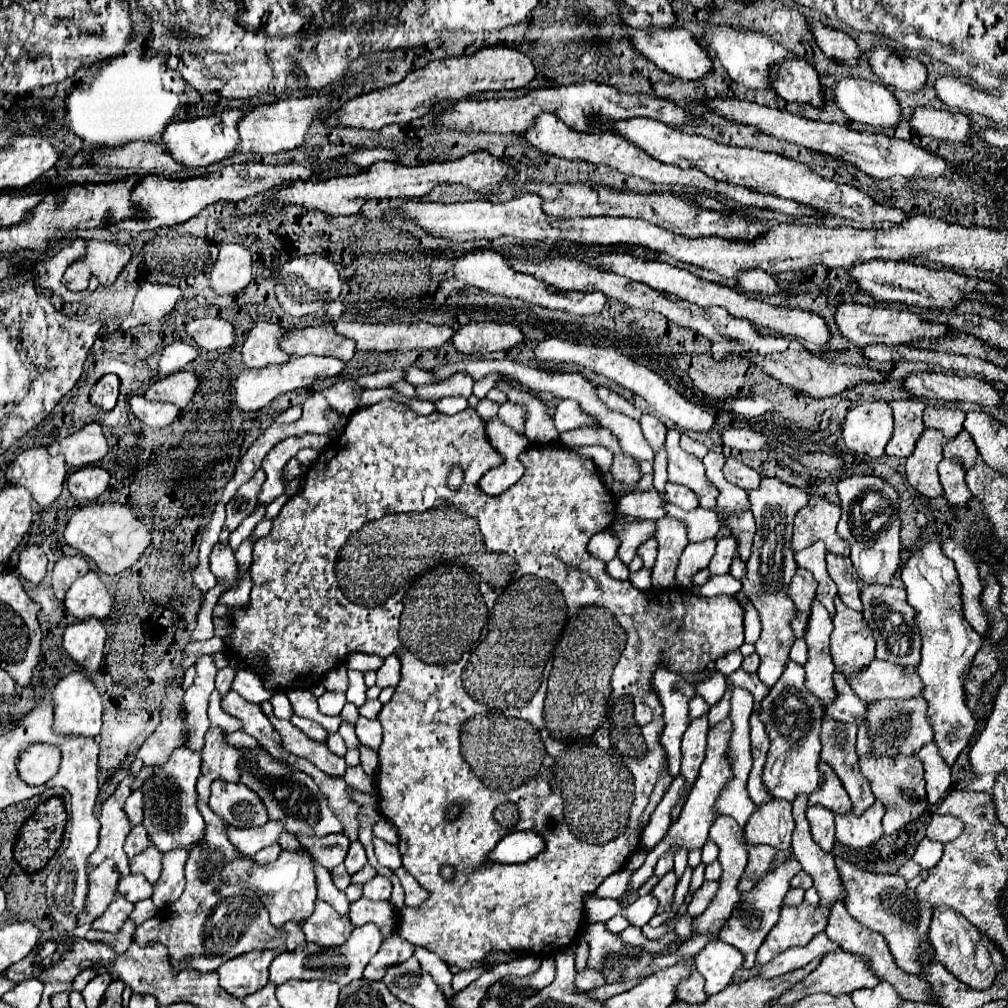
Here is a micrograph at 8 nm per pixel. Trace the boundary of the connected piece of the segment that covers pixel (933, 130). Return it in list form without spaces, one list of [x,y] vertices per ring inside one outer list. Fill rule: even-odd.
[[[915,107],[909,119],[909,125],[921,133],[945,141],[967,141],[969,137],[969,119],[963,113],[951,113],[931,107]]]

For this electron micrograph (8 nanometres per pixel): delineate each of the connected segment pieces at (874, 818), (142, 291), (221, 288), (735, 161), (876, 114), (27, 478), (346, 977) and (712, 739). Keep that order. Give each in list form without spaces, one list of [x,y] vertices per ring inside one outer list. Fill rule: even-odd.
[[[875,801],[865,813],[855,815],[855,813],[841,813],[835,815],[835,827],[837,827],[837,841],[851,849],[861,849],[871,843],[875,843],[881,835],[881,819],[883,819],[883,803]]]
[[[143,283],[137,291],[131,313],[121,323],[121,329],[131,329],[131,327],[137,327],[149,321],[157,321],[169,315],[179,297],[181,297],[181,289],[175,285]]]
[[[227,243],[221,245],[217,263],[211,271],[211,285],[219,295],[235,295],[247,283],[251,277],[251,253],[243,245]]]
[[[645,117],[617,121],[617,123],[613,123],[613,129],[617,135],[629,139],[631,143],[635,143],[639,149],[643,149],[651,157],[655,157],[667,165],[677,165],[683,169],[687,169],[687,167],[701,169],[705,175],[709,175],[717,181],[741,185],[741,187],[747,187],[757,193],[769,193],[775,197],[793,199],[803,205],[811,205],[813,209],[819,209],[819,211],[825,211],[831,215],[839,215],[839,217],[847,217],[847,219],[855,219],[855,221],[863,221],[863,223],[893,225],[893,223],[901,223],[901,219],[905,219],[903,211],[877,205],[869,195],[861,193],[859,189],[827,181],[819,175],[815,175],[803,163],[785,159],[777,153],[765,153],[765,151],[757,151],[757,149],[749,149],[749,147],[719,145],[713,139],[707,139],[701,135],[689,135],[689,133],[679,131],[677,127],[669,127],[661,121],[645,119]]]
[[[843,77],[833,87],[835,105],[853,121],[869,125],[893,125],[899,121],[901,111],[893,93],[867,79]]]
[[[31,447],[27,451],[23,451],[15,461],[11,461],[7,465],[7,481],[9,483],[17,483],[17,485],[23,485],[31,491],[33,499],[45,507],[49,503],[53,503],[59,493],[61,493],[61,487],[63,487],[63,479],[67,475],[67,465],[63,461],[63,455],[49,455],[45,447]]]
[[[363,925],[363,927],[355,927],[351,931],[351,937],[335,949],[321,949],[321,945],[305,943],[303,949],[283,951],[281,955],[277,955],[277,959],[271,963],[269,979],[277,985],[281,985],[289,979],[325,979],[325,981],[335,981],[343,987],[347,983],[351,983],[353,979],[363,977],[363,969],[369,963],[369,959],[377,953],[381,941],[383,941],[383,937],[381,937],[379,929],[375,929],[375,925]]]
[[[725,719],[725,721],[721,721],[721,723],[709,727],[709,735],[707,735],[707,757],[705,757],[705,761],[703,761],[703,765],[701,765],[699,777],[697,777],[697,781],[695,781],[695,785],[693,785],[693,789],[691,789],[687,801],[685,801],[685,805],[683,805],[679,817],[671,823],[667,835],[647,853],[645,863],[633,873],[627,891],[633,891],[633,889],[637,889],[639,885],[643,885],[643,883],[653,875],[653,867],[655,867],[655,863],[659,861],[659,857],[663,857],[665,853],[669,853],[669,851],[675,853],[675,851],[679,851],[679,849],[695,851],[695,849],[701,849],[701,847],[705,845],[709,827],[711,827],[711,823],[715,821],[713,803],[715,803],[719,791],[725,787],[725,783],[727,783],[729,777],[731,777],[729,761],[727,761],[727,755],[725,755],[725,753],[727,753],[729,735],[731,735],[731,721],[729,721],[729,719]],[[675,841],[677,841],[677,843],[675,843]]]

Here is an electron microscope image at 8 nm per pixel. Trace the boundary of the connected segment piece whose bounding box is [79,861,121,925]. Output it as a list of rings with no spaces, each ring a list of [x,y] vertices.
[[[103,861],[101,865],[93,867],[89,873],[89,895],[85,903],[85,911],[79,913],[79,925],[93,923],[97,917],[101,917],[111,905],[111,901],[117,895],[117,883],[119,883],[119,871],[115,861]]]

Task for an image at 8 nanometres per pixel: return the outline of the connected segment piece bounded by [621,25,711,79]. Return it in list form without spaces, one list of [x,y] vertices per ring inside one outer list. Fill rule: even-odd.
[[[621,25],[621,29],[625,29],[631,35],[629,41],[631,41],[631,45],[633,45],[635,51],[639,51],[641,55],[645,55],[659,69],[671,73],[673,77],[699,79],[699,77],[703,77],[703,75],[707,75],[711,71],[711,59],[709,59],[709,55],[695,41],[695,37],[689,31],[685,31],[685,29],[661,29],[657,33],[653,33],[653,31],[635,31],[635,29],[629,29],[627,25]]]

